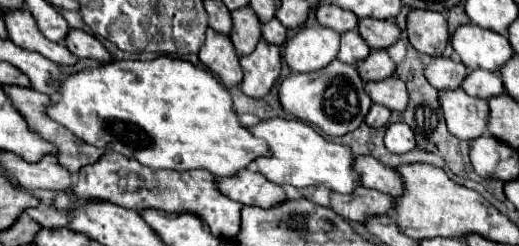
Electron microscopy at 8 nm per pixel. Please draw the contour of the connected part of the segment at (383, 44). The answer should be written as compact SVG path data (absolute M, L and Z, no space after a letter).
M361 19L359 21L359 35L367 41L367 45L375 49L389 49L397 41L401 41L401 29L395 21L375 21L375 19Z

